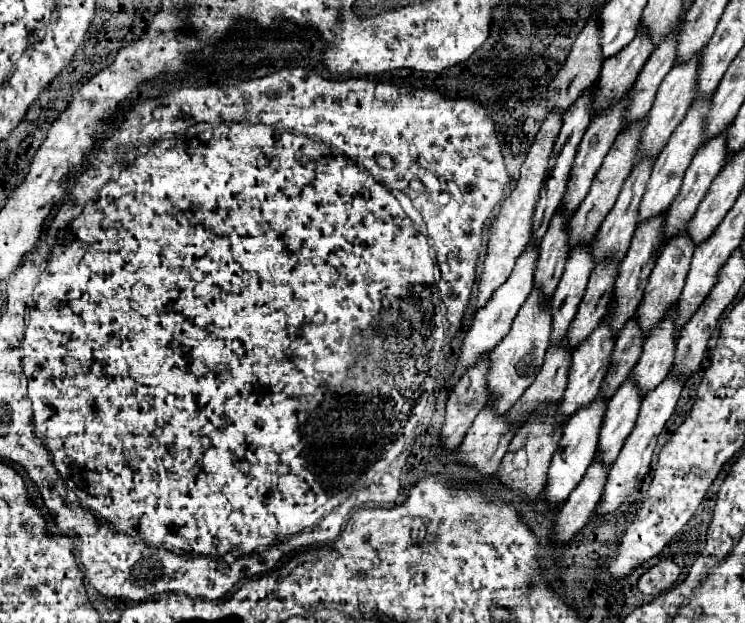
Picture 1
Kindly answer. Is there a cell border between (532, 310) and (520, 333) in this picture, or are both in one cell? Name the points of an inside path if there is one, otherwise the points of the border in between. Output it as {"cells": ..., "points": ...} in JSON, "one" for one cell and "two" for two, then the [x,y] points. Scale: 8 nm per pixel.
{"cells":"one","points":[[529,322]]}

